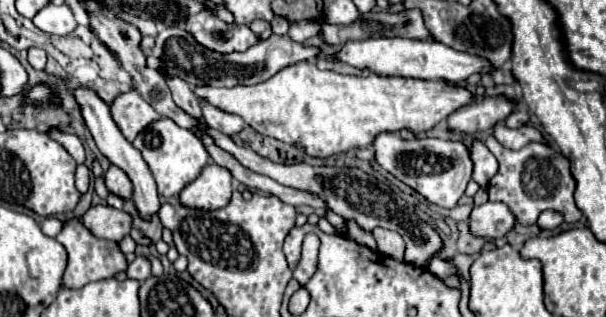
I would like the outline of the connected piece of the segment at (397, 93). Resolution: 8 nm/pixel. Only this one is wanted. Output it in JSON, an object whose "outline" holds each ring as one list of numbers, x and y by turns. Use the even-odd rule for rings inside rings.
{"outline":[[297,62,285,66,283,70,279,70,279,74,255,86,195,86,195,94,223,112,241,116,259,134,297,146,313,158,329,158,347,150,367,148,379,132,399,132,401,128,411,128,413,132,427,132,441,120,445,120,449,114,469,104,471,98,465,88,459,88,455,84,451,86,441,80,413,80,399,76,379,76,373,72,369,76,345,76,331,70,319,70,315,62]]}

